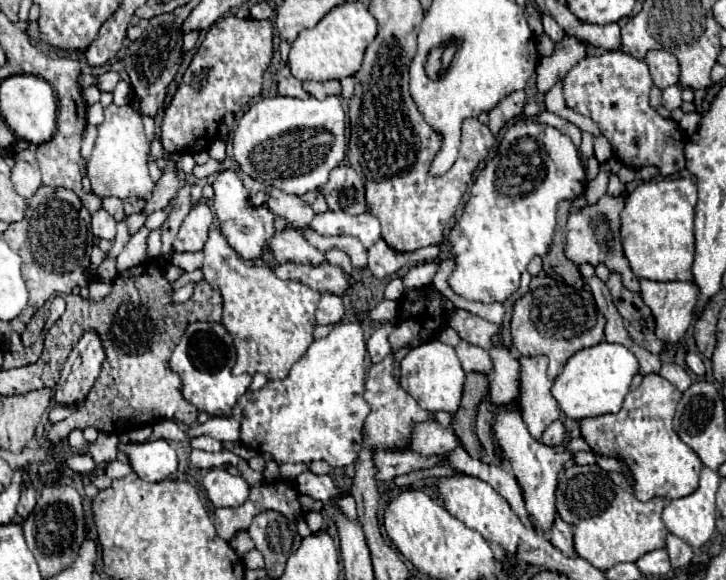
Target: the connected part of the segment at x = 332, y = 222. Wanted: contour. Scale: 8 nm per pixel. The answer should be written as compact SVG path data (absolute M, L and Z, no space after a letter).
M328 210L324 214L314 216L312 228L324 236L354 236L366 248L370 248L382 238L380 222L370 212L364 212L360 216L350 216L346 212Z

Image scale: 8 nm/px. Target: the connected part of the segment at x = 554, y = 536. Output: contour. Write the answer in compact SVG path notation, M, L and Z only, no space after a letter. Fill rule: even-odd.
M558 514L554 516L554 524L550 528L550 542L566 556L576 556L572 546L572 526L566 524Z

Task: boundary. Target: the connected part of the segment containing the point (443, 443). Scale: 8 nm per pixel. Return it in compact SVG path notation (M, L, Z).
M436 420L416 424L414 438L412 438L412 444L410 444L410 448L414 452L426 454L426 456L446 454L446 452L454 450L456 446L458 446L456 436L448 428L440 426Z

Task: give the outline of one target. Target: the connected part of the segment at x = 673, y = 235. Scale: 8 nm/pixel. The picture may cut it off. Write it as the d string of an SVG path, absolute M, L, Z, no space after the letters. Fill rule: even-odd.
M656 178L642 182L628 198L620 214L622 218L622 246L624 254L630 260L630 268L636 278L656 280L656 282L688 282L692 280L692 262L694 262L694 208L698 202L696 184L690 178Z

